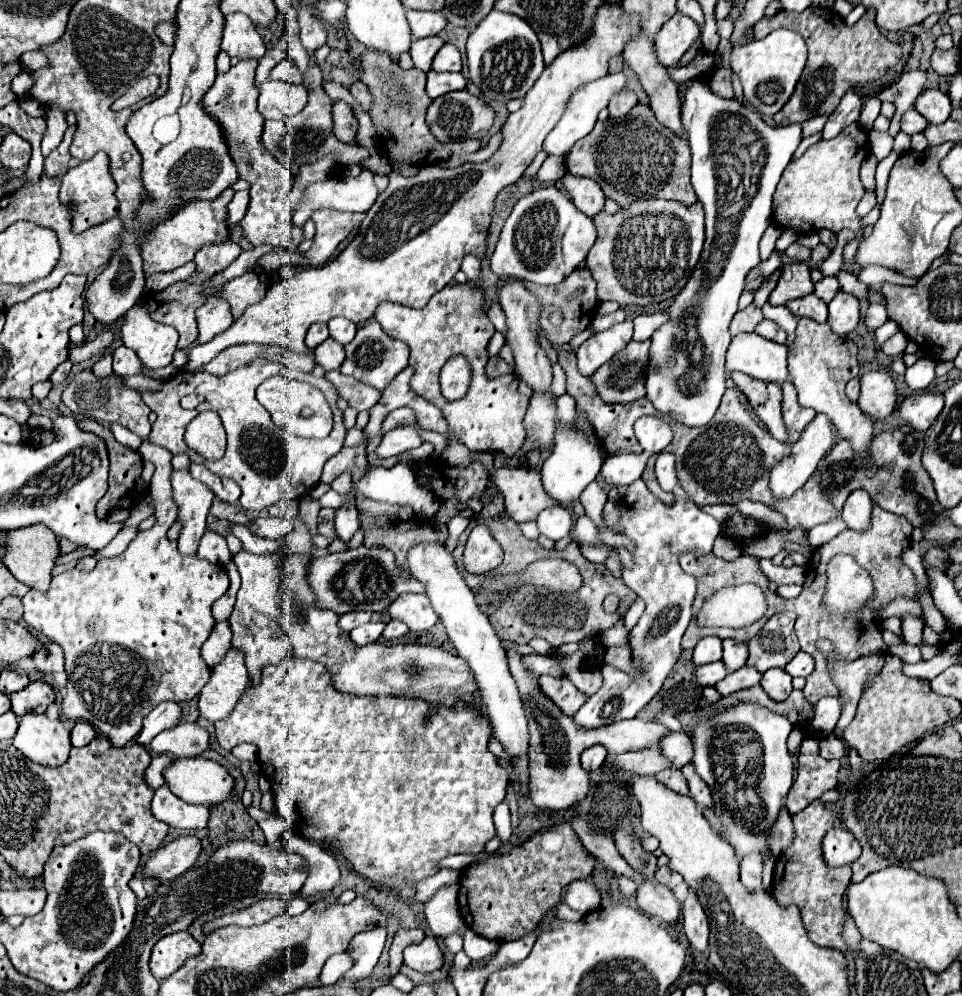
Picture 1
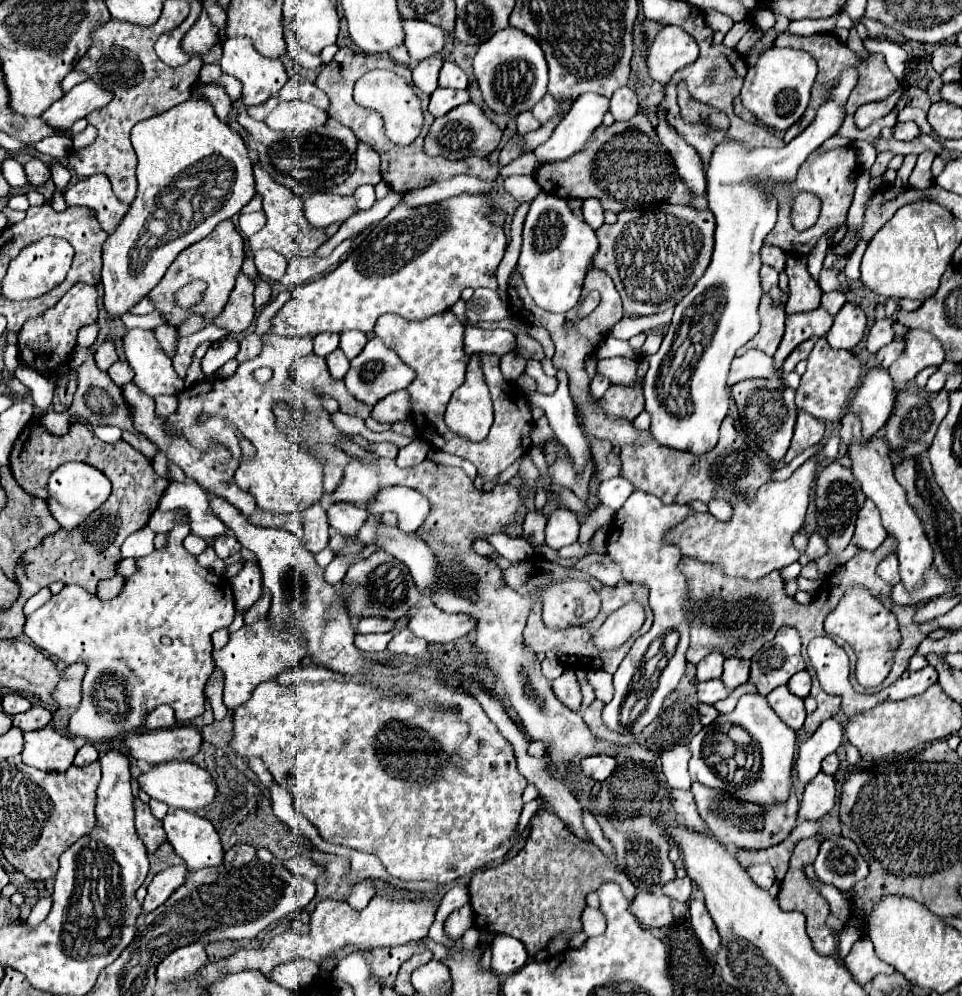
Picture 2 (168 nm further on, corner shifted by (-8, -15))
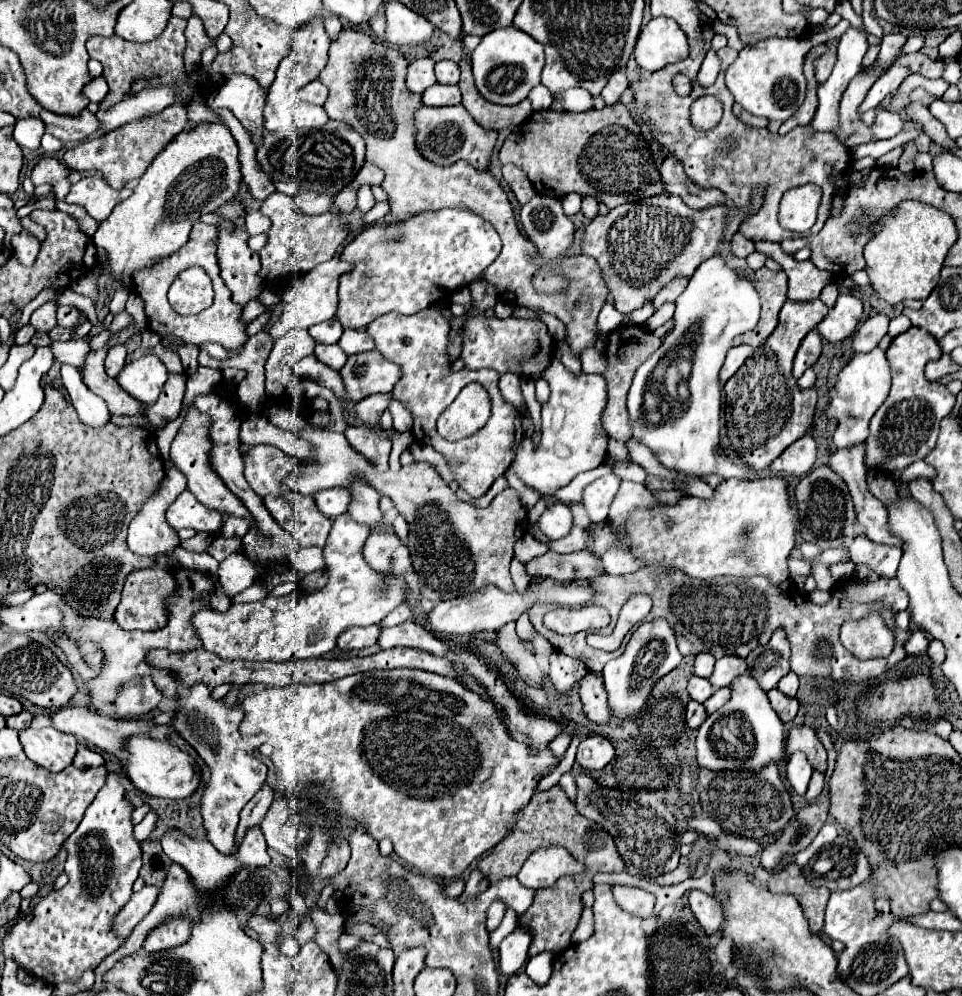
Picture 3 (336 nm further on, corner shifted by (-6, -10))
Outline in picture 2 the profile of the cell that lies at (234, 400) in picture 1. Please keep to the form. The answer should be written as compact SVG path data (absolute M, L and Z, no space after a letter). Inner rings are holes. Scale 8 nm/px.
M267 337L263 351L259 357L241 363L233 377L227 379L215 379L215 381L201 381L191 385L189 389L179 393L179 407L175 413L171 413L165 419L165 429L171 435L183 437L187 443L191 443L195 449L209 451L213 445L223 445L233 459L241 459L241 449L235 439L233 425L241 427L241 433L255 445L257 455L245 463L239 465L233 481L247 493L255 497L257 509L283 515L283 513L295 513L311 507L313 503L321 501L323 497L323 477L325 477L325 465L311 453L317 445L333 445L337 449L343 447L343 443L351 441L351 435L339 431L331 423L331 415L323 407L323 399L311 391L301 389L291 377L289 369L291 365L313 351L313 339L299 337L299 339L287 339L287 337ZM257 367L271 367L273 379L265 385L259 385L253 379L253 371ZM275 399L293 399L291 403L297 403L301 407L309 409L309 421L303 419L303 425L297 425L297 431L303 433L303 449L293 445L283 433L275 427L275 417L271 413L271 403ZM199 413L213 415L205 425L197 423Z

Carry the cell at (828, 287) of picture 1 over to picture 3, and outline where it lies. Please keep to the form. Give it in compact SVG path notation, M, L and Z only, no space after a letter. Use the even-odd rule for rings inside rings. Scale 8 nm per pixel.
M831 282L831 284L827 284L827 286L823 288L823 292L821 292L821 296L819 296L819 298L827 304L827 308L831 308L831 306L835 304L837 296L839 296L839 288L837 288L837 284L835 284L835 282Z

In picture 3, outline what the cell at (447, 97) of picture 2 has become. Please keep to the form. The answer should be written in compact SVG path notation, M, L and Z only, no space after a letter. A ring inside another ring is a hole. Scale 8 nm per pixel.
M433 84L421 96L423 96L423 104L425 106L453 106L453 104L461 104L459 86Z

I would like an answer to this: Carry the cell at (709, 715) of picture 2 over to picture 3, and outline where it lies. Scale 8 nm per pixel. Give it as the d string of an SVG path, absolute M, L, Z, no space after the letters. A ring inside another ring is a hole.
M689 702L687 704L687 726L689 728L699 728L707 718L707 712L703 708L703 704L697 704L697 702Z

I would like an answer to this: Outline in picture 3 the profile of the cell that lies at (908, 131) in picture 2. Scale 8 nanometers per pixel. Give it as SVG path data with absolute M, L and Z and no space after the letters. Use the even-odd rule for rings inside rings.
M877 110L875 122L871 126L873 130L873 138L875 140L887 140L893 138L895 134L899 134L903 128L903 120L897 112L889 112L889 110Z

